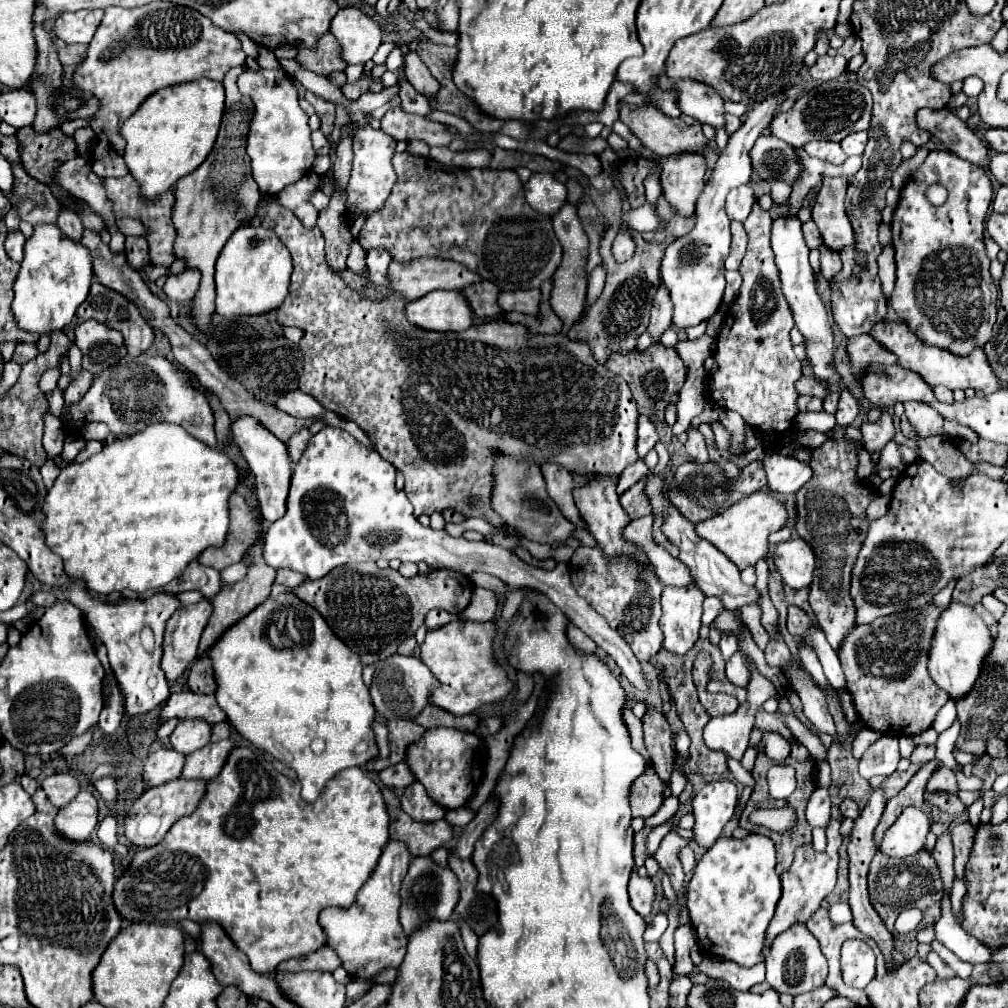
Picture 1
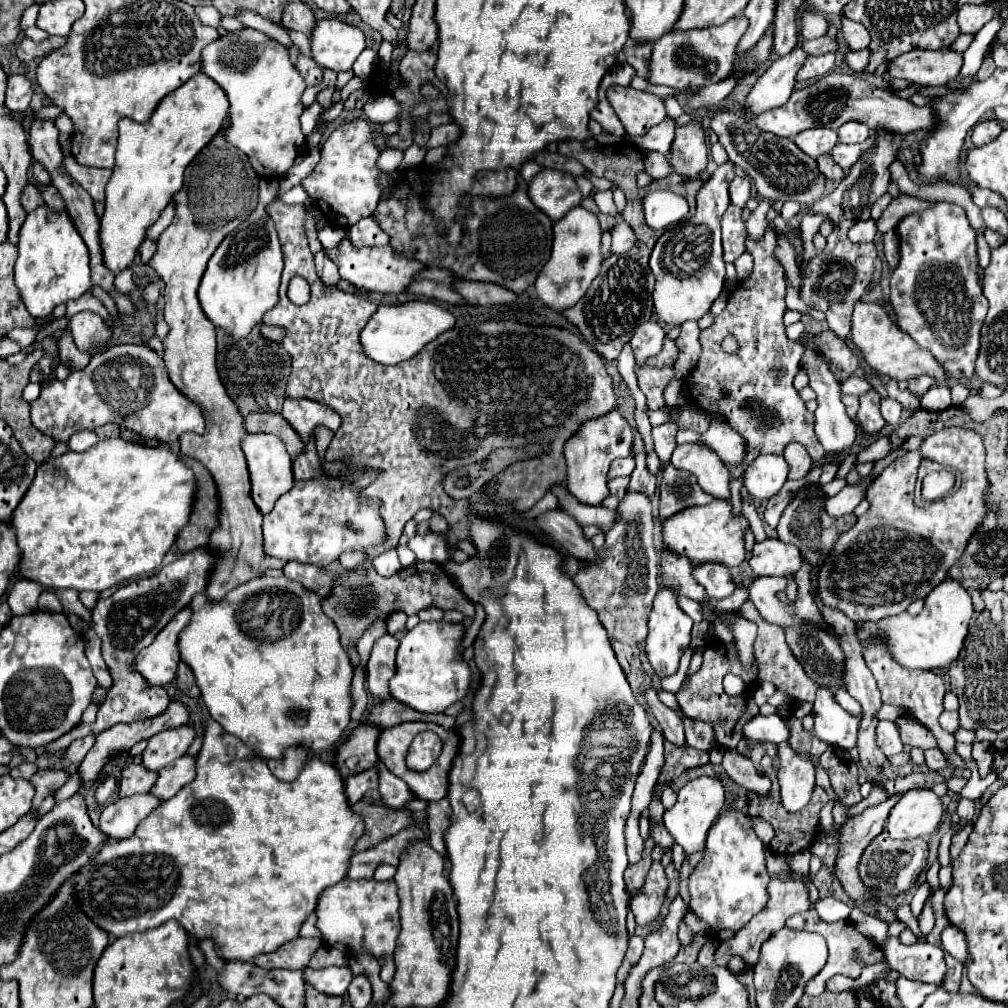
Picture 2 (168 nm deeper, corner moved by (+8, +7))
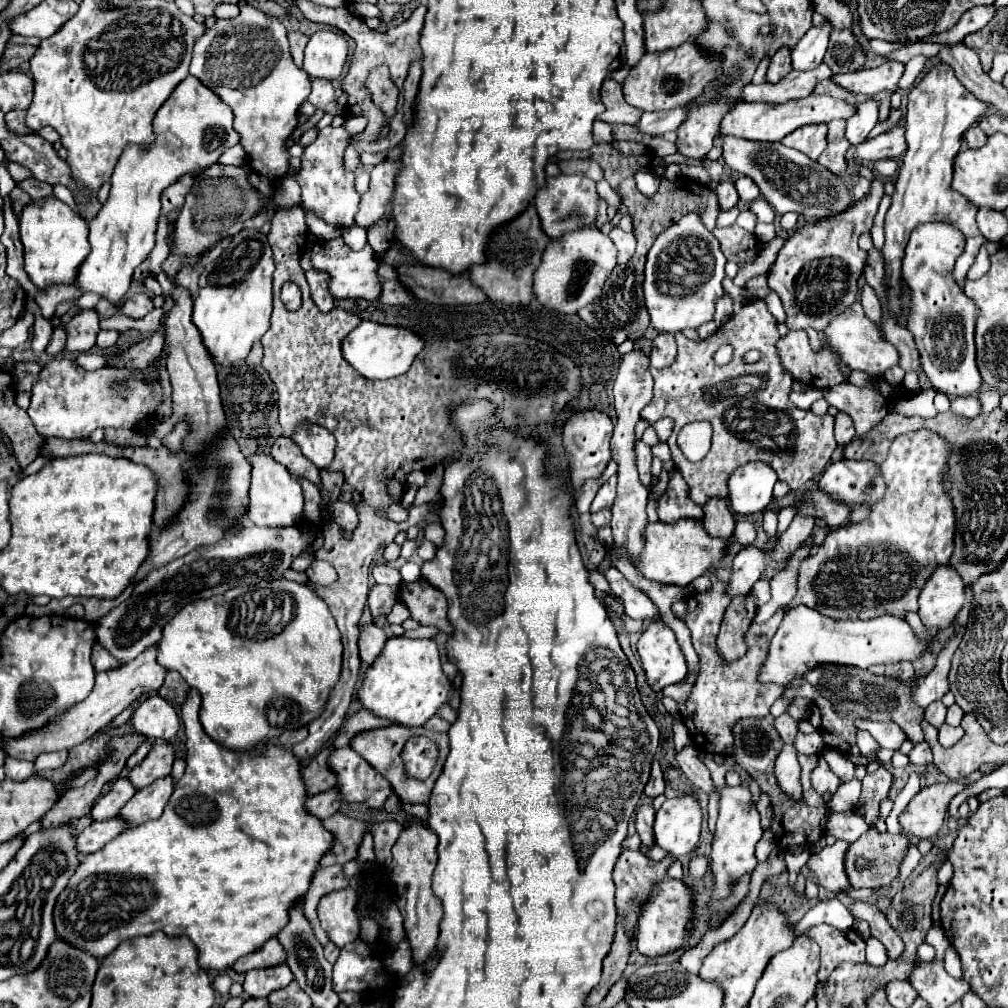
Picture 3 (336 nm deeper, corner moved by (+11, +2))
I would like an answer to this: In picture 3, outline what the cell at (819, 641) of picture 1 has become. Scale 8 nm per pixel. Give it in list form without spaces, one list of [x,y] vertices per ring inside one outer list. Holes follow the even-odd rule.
[[[857,729],[857,747],[861,749],[863,755],[873,757],[873,759],[875,759],[875,751],[879,749],[879,745],[875,743],[875,739],[867,731],[863,731],[863,729]]]

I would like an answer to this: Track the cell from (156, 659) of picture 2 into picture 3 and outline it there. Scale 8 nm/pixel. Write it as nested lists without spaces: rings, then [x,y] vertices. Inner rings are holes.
[[[157,645],[145,649],[137,659],[133,659],[127,665],[119,665],[115,669],[107,669],[107,671],[99,671],[95,675],[95,687],[91,691],[91,695],[81,701],[75,703],[65,715],[61,715],[55,723],[49,723],[47,727],[21,735],[17,739],[3,739],[3,745],[7,749],[9,757],[15,759],[25,759],[25,761],[35,761],[37,755],[41,753],[49,753],[49,751],[61,751],[61,749],[71,749],[79,743],[83,743],[85,739],[93,737],[99,729],[103,729],[115,715],[119,715],[123,709],[127,709],[135,699],[139,699],[141,695],[149,693],[149,691],[159,691],[161,683],[165,681],[167,669],[159,667],[157,663]]]

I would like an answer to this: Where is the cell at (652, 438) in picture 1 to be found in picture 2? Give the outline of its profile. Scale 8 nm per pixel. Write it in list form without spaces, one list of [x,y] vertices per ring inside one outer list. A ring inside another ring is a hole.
[[[612,410],[598,418],[584,420],[580,430],[576,430],[576,434],[568,438],[564,444],[564,458],[568,466],[568,492],[582,504],[600,506],[600,502],[608,496],[608,466],[616,458],[630,456],[632,440],[634,432],[628,420],[618,410]]]

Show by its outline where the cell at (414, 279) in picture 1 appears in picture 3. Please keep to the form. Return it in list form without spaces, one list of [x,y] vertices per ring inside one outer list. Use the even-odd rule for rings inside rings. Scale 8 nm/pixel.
[[[331,239],[331,241],[317,241],[311,249],[311,263],[317,271],[327,271],[331,275],[329,291],[333,297],[339,299],[379,299],[381,295],[381,281],[379,281],[379,259],[373,253],[369,245],[365,245],[361,251],[349,249],[343,239]]]

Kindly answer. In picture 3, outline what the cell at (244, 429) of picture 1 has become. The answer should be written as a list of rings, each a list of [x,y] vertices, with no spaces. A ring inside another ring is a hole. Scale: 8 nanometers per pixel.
[[[247,455],[251,463],[251,487],[249,487],[249,509],[247,517],[259,527],[277,527],[277,525],[295,525],[301,519],[303,511],[303,493],[299,481],[281,467],[271,455]]]

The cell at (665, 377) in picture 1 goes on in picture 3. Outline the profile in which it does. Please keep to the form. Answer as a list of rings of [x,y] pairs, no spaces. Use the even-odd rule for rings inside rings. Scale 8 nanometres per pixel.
[[[673,333],[659,335],[653,343],[653,367],[655,369],[669,367],[675,361],[675,353],[677,353],[675,335]]]

